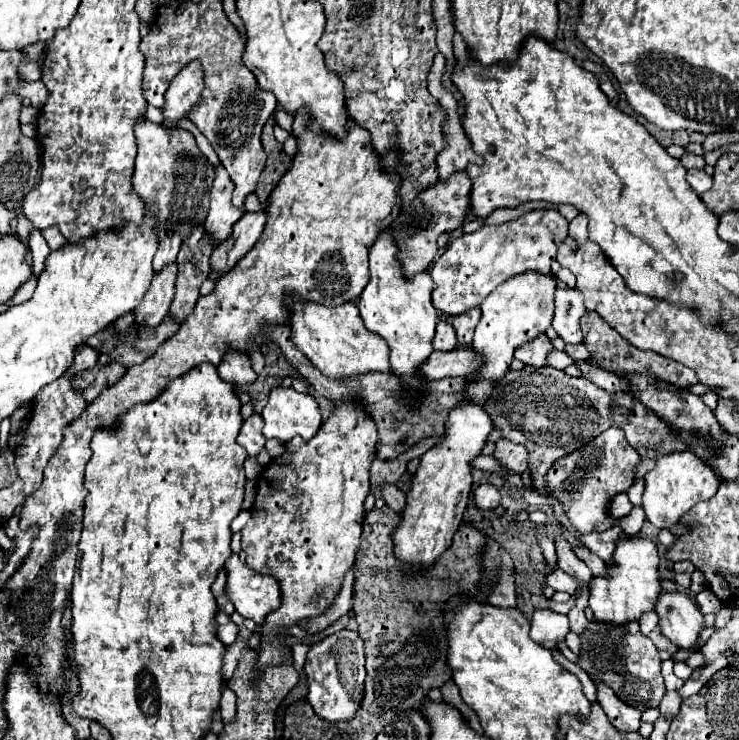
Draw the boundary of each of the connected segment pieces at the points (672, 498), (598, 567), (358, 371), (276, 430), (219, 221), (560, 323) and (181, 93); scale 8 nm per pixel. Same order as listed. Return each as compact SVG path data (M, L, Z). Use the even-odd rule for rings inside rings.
M676 451L670 455L658 457L656 467L644 477L644 483L646 483L644 487L646 519L658 529L668 529L670 525L678 523L678 519L686 511L690 511L696 503L708 501L716 493L720 479L694 453Z
M578 545L578 547L574 547L574 553L578 555L578 559L582 559L582 561L592 569L594 575L604 575L604 573L606 573L606 565L604 565L604 561L602 561L598 555L594 555L590 549Z
M286 297L284 305L290 313L290 329L292 329L292 341L294 345L312 361L312 365L316 365L324 375L328 377L344 377L344 375L362 375L362 373L370 373L370 371L390 371L388 365L388 347L386 343L376 337L374 333L370 333L364 323L362 317L358 313L358 307L354 303L348 305L340 305L340 307L326 307L314 301L298 301L296 297Z
M292 387L272 389L262 411L264 437L288 443L294 435L312 439L320 429L320 407L308 393L298 393Z
M224 167L216 169L216 179L214 179L214 187L210 191L210 211L206 217L206 233L212 235L210 241L214 245L224 243L230 235L232 235L232 227L234 223L244 215L242 209L236 209L232 205L232 191L234 185L226 173Z
M556 289L556 307L552 327L566 345L578 345L584 341L580 331L580 317L584 315L584 303L576 289Z
M192 61L188 67L184 67L184 71L180 71L174 77L174 81L166 91L166 105L162 109L166 117L164 121L166 129L174 127L178 119L186 117L186 113L190 113L192 107L200 103L202 87L204 87L204 81L202 81L200 63Z

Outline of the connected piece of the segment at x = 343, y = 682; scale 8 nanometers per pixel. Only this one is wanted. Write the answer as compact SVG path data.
M342 629L324 641L316 643L308 651L308 659L304 665L308 675L308 703L312 705L314 713L330 723L350 721L356 717L362 697L364 697L364 641L356 631Z

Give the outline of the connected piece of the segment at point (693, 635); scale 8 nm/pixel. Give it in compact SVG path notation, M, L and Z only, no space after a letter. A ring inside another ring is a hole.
M662 591L656 599L654 611L658 615L658 625L662 633L672 643L676 643L680 649L696 645L698 635L704 629L704 621L700 609L686 593Z

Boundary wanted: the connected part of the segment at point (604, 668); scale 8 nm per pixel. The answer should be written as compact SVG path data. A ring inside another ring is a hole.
M590 621L584 633L580 633L580 659L578 665L588 673L588 677L596 683L606 683L618 699L622 699L626 705L632 705L640 711L658 707L664 695L664 679L660 675L660 655L654 647L654 643L640 633L640 625L632 621L632 625L618 627L608 623ZM600 645L622 645L620 651L614 651L608 657L600 657ZM632 649L634 649L634 671L632 671Z

